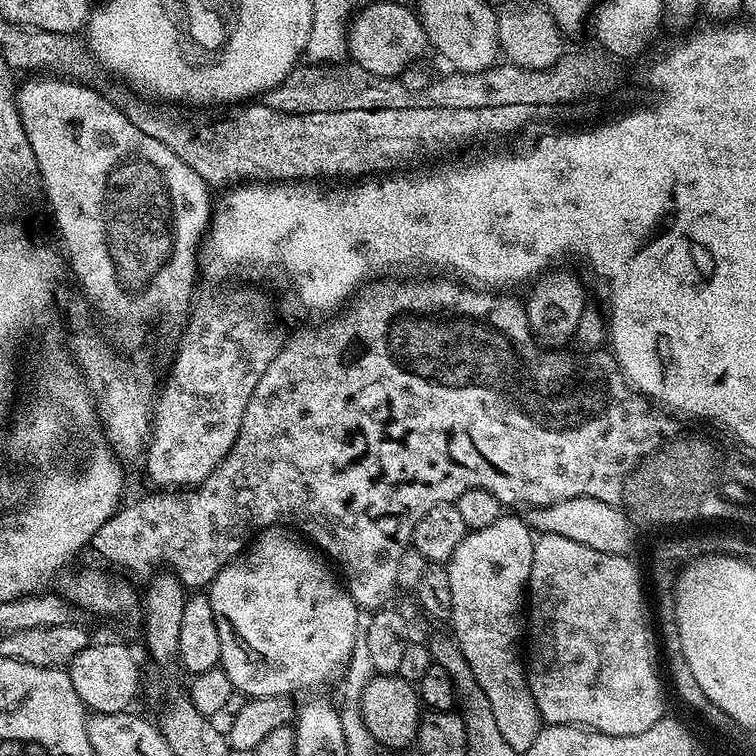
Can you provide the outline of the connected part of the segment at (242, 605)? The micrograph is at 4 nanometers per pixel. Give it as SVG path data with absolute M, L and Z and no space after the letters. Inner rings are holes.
M273 526L257 532L248 547L213 578L206 595L210 610L214 610L218 642L222 646L219 667L230 678L235 691L249 698L288 698L291 692L312 692L343 677L358 635L358 609L337 573L327 566L325 557L299 531Z

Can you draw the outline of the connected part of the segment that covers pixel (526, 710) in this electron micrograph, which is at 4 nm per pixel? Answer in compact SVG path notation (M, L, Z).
M501 514L490 526L471 529L446 561L450 574L451 635L460 645L466 662L470 662L478 686L482 686L486 698L490 698L490 710L494 710L498 731L517 754L530 750L542 727L522 659L526 589L535 545L534 532L528 527L527 519Z

